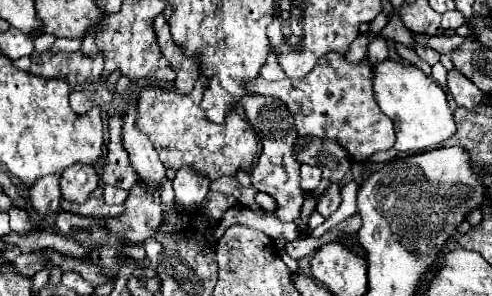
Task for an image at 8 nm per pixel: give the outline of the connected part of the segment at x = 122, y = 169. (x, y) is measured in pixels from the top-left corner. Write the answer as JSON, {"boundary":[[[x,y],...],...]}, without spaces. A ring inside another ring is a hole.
{"boundary":[[[112,115],[108,121],[108,153],[102,165],[100,179],[106,185],[114,185],[120,189],[130,189],[136,183],[136,169],[132,169],[130,157],[122,147],[122,117]]]}

